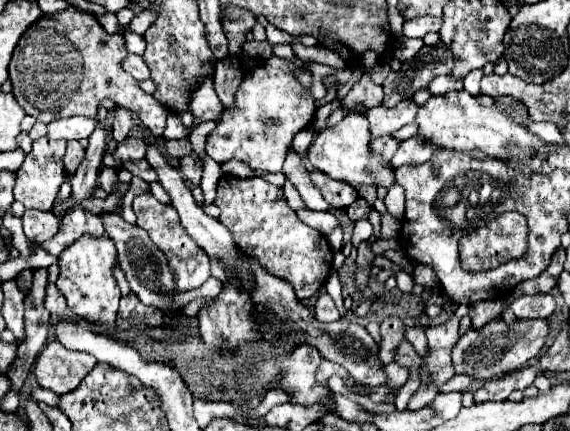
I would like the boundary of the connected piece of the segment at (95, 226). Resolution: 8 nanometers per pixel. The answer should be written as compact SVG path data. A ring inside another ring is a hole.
M73 206L71 212L67 212L63 216L59 232L45 242L35 242L35 250L43 248L45 252L59 256L65 250L65 246L69 246L69 242L73 242L73 238L79 238L85 232L103 234L101 220L95 214L87 212L83 206Z

